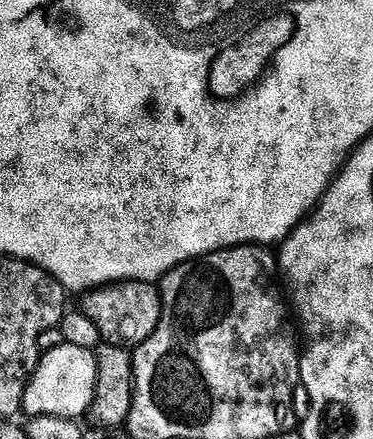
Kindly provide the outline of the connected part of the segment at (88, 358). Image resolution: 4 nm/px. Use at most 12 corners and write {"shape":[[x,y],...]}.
{"shape":[[70,343],[40,356],[21,395],[26,416],[92,408],[97,360]]}

